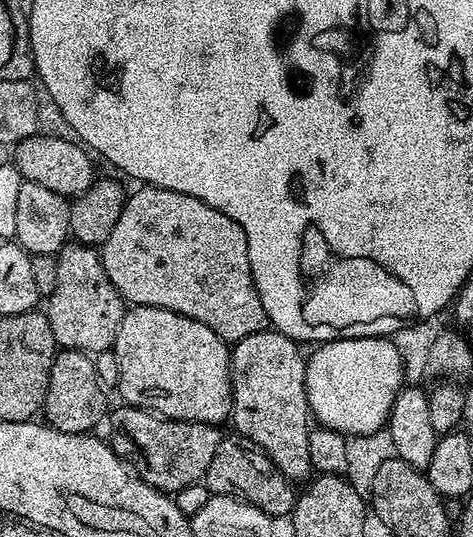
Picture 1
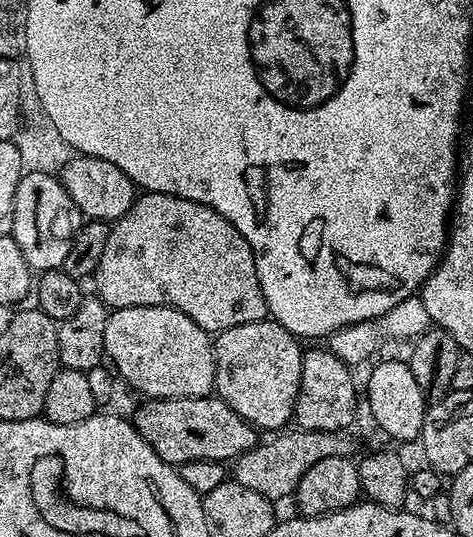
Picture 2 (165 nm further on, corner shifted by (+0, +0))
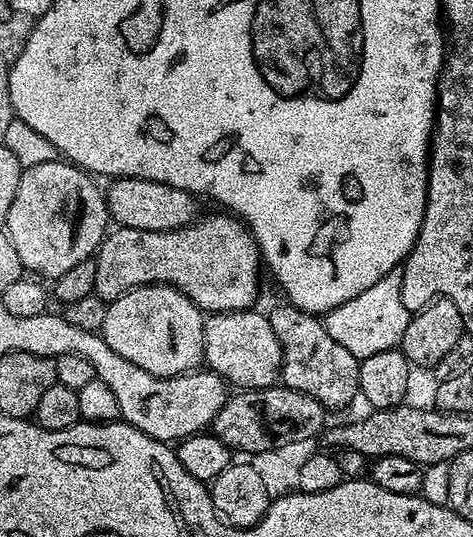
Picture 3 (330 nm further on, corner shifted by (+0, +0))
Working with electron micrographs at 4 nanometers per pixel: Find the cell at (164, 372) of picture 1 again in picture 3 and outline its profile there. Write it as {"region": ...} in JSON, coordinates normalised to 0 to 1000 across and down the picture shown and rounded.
{"region":[[[311,529],[243,553],[228,566],[224,600],[216,600],[209,624],[218,626],[224,644],[258,659],[266,674],[283,674],[321,700],[383,700],[416,691],[431,678],[431,598],[433,583],[385,540],[357,529]]]}

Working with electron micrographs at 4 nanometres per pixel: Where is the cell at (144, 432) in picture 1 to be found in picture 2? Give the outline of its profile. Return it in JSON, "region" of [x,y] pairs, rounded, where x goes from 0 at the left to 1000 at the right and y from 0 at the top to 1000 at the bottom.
{"region":[[[463,736],[412,737],[334,745],[313,741],[307,752],[275,775],[288,804],[351,862],[378,868],[393,860],[461,857],[497,858],[501,849],[539,834],[545,825],[543,799],[522,790]]]}

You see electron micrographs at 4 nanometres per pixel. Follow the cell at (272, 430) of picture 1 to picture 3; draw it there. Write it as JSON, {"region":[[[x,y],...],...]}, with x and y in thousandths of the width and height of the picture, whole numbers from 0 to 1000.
{"region":[[[541,579],[452,581],[431,598],[431,678],[499,726],[573,723],[592,708],[596,652],[588,622],[579,622],[579,607],[571,607],[564,587]]]}

